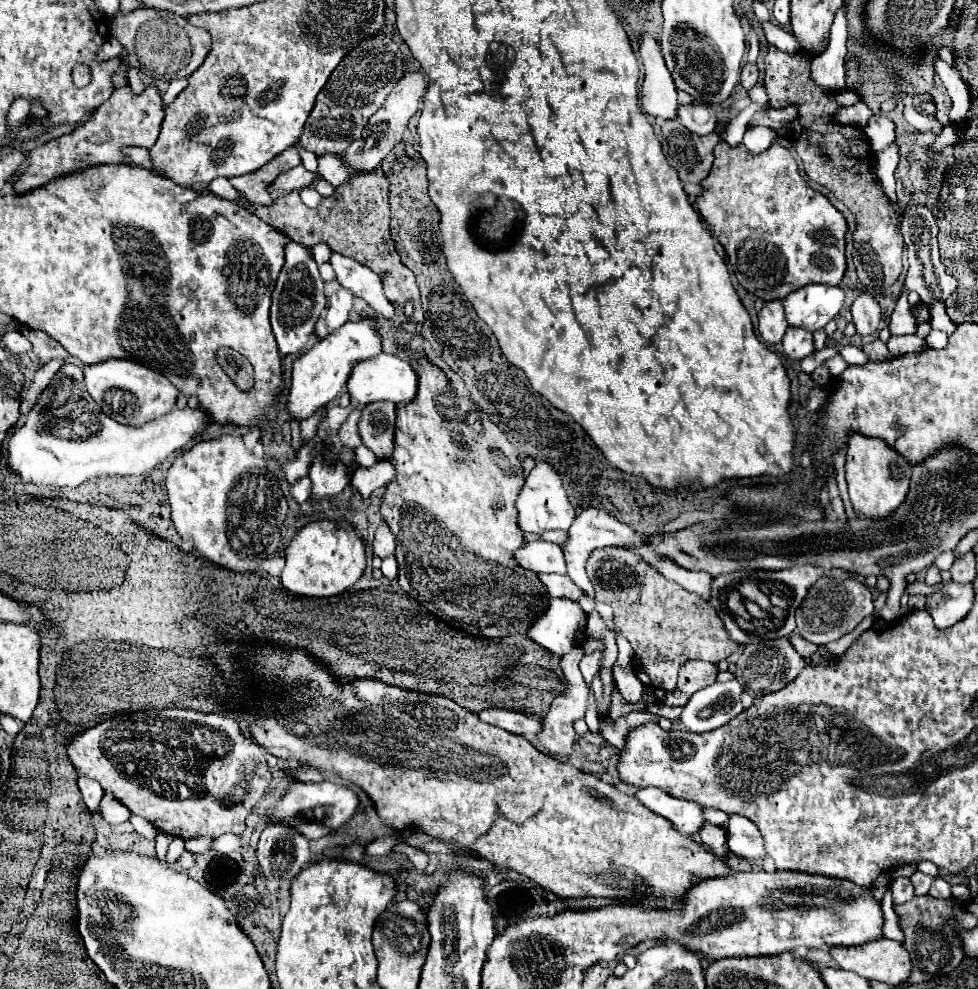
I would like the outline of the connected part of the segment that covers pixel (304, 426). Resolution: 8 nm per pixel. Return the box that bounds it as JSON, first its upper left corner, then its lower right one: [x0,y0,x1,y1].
[301,408,325,440]

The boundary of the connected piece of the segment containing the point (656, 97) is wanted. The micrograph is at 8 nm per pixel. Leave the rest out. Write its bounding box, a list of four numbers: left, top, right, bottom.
[639,32,677,120]

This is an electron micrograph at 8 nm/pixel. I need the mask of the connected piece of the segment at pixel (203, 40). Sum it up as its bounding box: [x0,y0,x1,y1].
[109,8,211,88]

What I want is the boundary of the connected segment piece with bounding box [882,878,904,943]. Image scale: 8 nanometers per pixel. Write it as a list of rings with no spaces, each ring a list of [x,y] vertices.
[[[890,879],[887,889],[885,891],[885,896],[882,900],[882,910],[884,913],[884,926],[883,926],[883,932],[886,938],[897,940],[901,943],[903,943],[904,935],[901,932],[899,925],[898,925],[898,916],[893,910],[893,899],[892,899],[892,892],[891,892],[891,882],[892,879]]]

